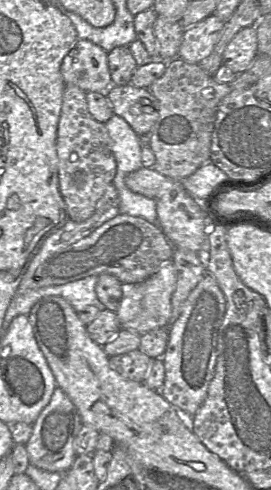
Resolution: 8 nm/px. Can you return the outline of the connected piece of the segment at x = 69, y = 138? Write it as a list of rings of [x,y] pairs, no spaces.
[[[66,85],[56,142],[59,190],[69,220],[77,223],[87,220],[94,213],[96,203],[116,175],[110,136],[105,124],[96,121],[89,112],[86,94],[75,85]]]

